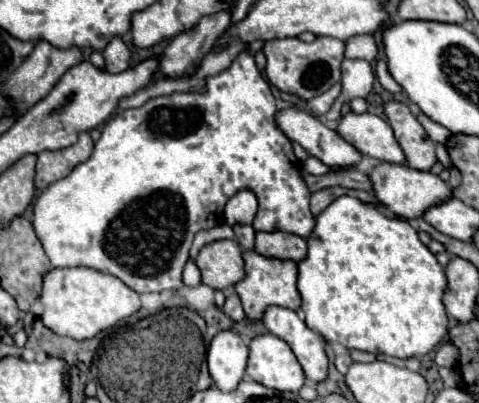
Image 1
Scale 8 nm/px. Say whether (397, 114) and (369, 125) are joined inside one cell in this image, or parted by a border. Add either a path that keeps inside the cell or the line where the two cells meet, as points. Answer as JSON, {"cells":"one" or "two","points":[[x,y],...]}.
{"cells":"two","points":[[387,119],[400,148],[404,151],[405,164]]}

